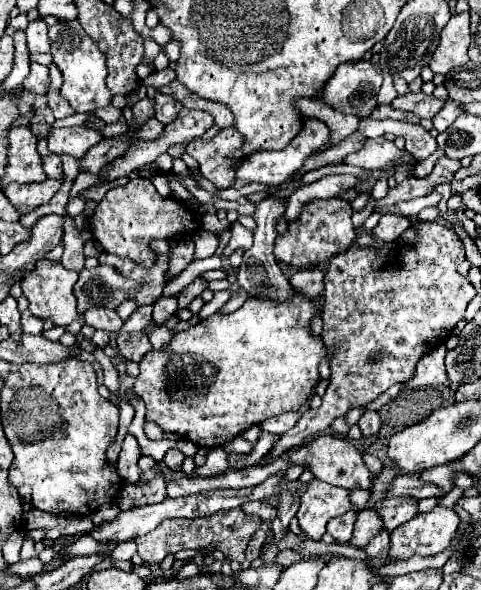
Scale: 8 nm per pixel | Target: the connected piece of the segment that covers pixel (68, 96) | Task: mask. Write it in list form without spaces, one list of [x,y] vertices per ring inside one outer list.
[[[58,21],[50,27],[48,37],[52,39],[52,57],[58,69],[62,71],[64,85],[62,85],[62,97],[72,105],[76,113],[90,113],[98,107],[108,107],[112,103],[112,91],[106,87],[106,65],[104,55],[96,47],[96,43],[84,33],[80,23],[74,21]]]

